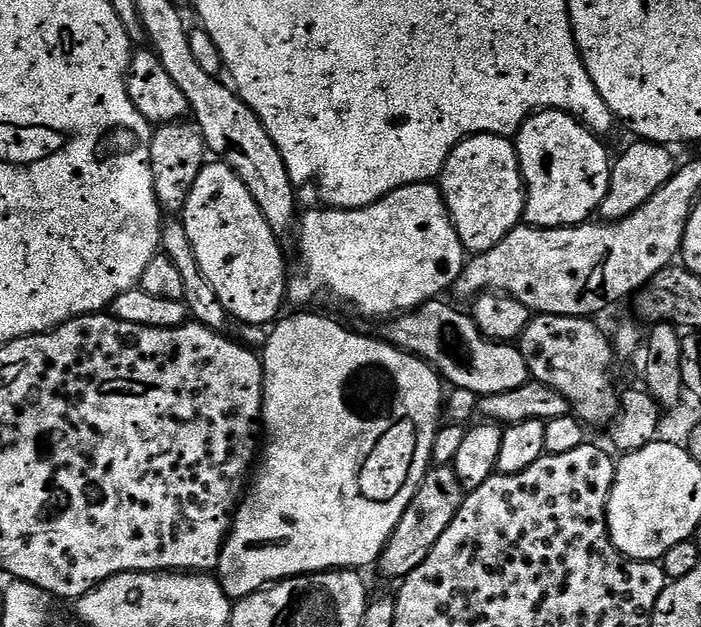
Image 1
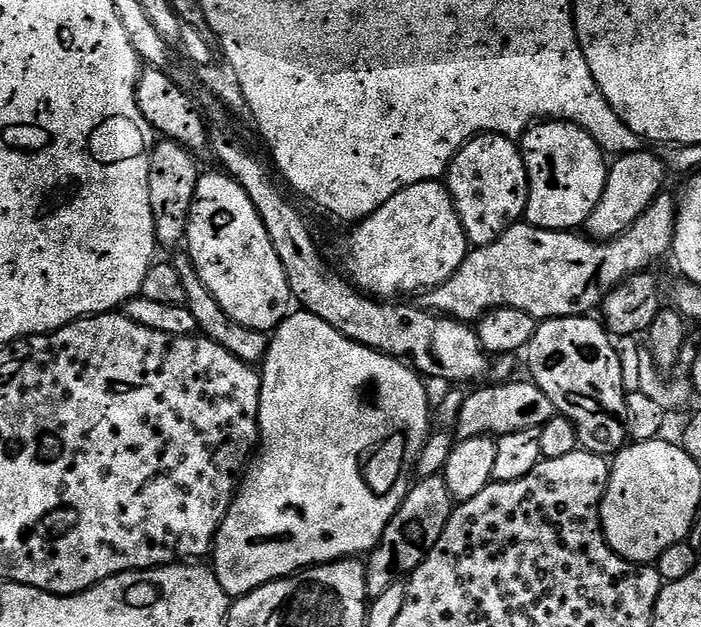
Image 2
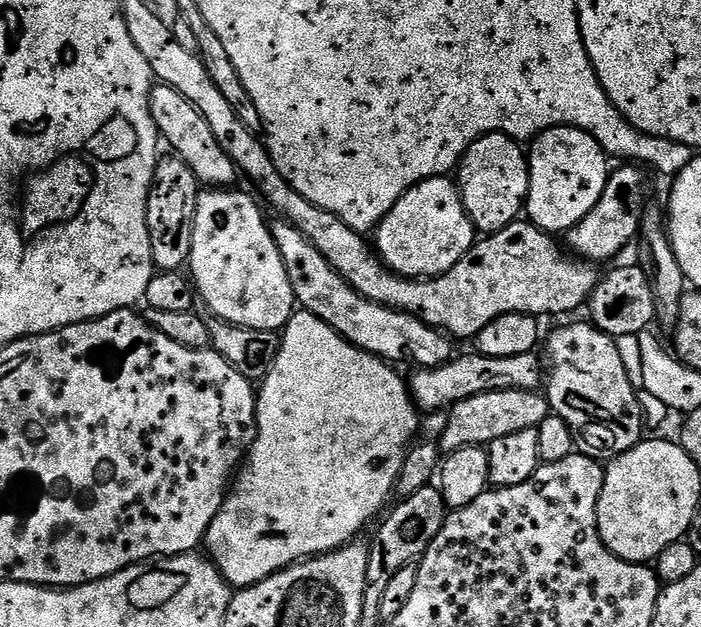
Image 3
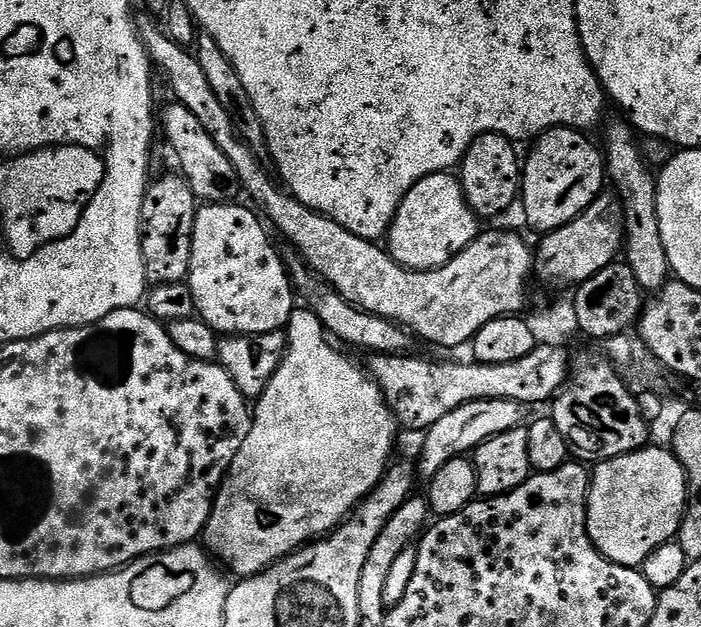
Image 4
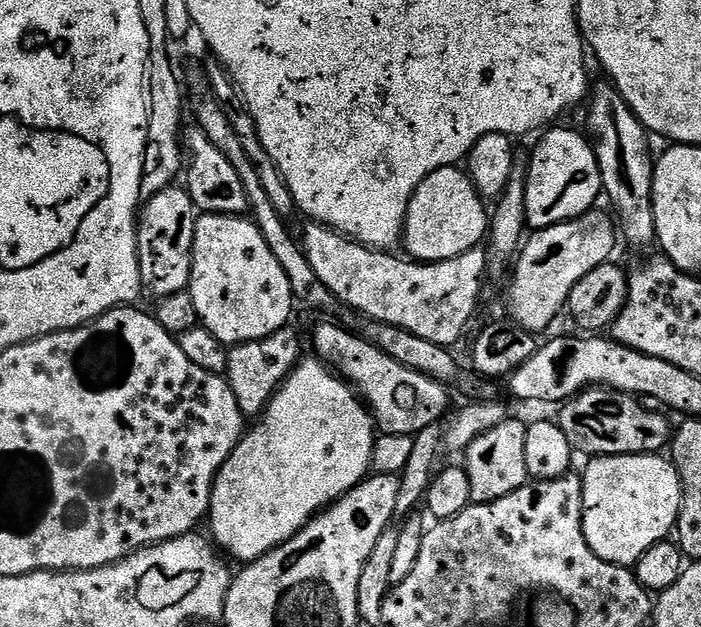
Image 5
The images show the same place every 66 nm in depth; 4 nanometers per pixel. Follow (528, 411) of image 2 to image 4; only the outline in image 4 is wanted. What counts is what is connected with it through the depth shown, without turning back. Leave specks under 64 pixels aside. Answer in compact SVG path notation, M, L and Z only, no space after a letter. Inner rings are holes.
M490 398L478 402L466 402L458 406L458 410L450 410L446 418L438 418L434 426L427 429L426 446L418 461L418 476L421 481L427 482L432 479L450 458L468 456L475 453L476 447L498 434L506 434L506 430L514 430L525 423L525 405L518 402L510 402L506 398Z

